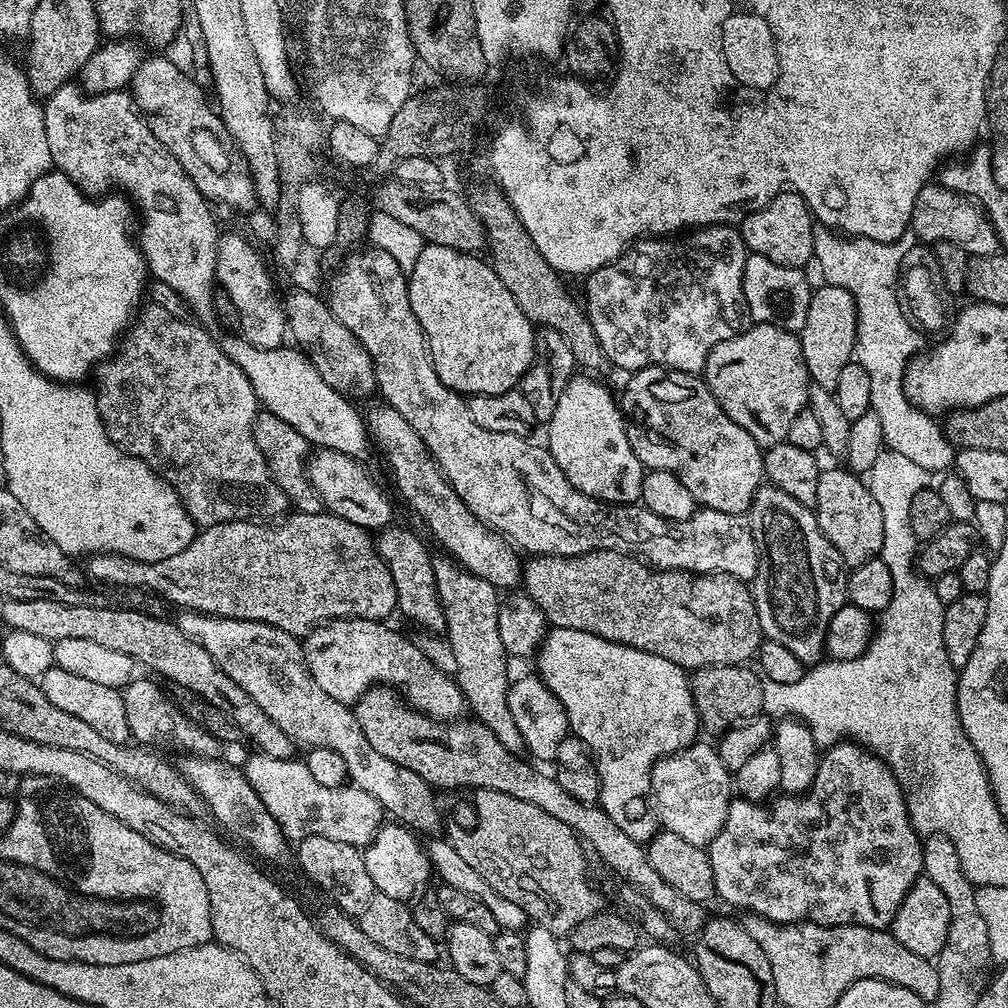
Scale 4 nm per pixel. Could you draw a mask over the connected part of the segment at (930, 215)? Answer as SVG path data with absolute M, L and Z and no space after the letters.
M929 182L922 190L918 190L918 198L914 198L912 207L910 228L915 239L925 245L935 245L937 240L954 242L954 246L962 246L969 257L993 256L1001 251L1000 239L987 212L971 196L943 188L938 182Z

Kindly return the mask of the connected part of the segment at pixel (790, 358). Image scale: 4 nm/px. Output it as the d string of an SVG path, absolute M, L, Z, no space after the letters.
M753 323L737 336L718 342L718 346L714 346L706 358L702 379L708 384L724 413L738 426L742 426L746 434L750 434L750 438L754 438L754 442L758 442L764 450L773 448L775 444L785 443L795 416L808 407L810 381L806 358L802 356L800 337L795 332L787 332L773 324Z

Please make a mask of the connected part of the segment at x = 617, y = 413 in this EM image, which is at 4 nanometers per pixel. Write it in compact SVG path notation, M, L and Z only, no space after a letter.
M588 374L573 375L566 390L562 390L562 398L558 398L558 406L554 406L554 418L546 421L546 447L554 462L558 462L562 474L566 474L566 478L582 494L593 496L596 500L605 500L608 504L635 504L640 498L646 469L630 446L624 414L617 397L612 397L611 390L596 380L599 379Z

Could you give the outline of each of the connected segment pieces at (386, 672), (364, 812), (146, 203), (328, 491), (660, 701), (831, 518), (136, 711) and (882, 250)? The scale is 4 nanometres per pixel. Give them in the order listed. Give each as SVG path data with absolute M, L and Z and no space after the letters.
M332 618L312 629L303 637L302 651L314 682L330 698L352 706L377 683L375 680L385 680L382 682L395 689L409 708L417 708L424 716L445 722L461 719L466 712L466 701L455 679L449 673L447 676L422 649L416 648L414 641L388 626L378 620Z
M254 752L244 762L244 774L258 798L270 810L289 841L299 842L308 836L335 838L337 842L346 842L350 846L363 849L371 840L376 839L376 832L385 823L386 813L380 803L366 790L355 786L322 786L310 774L303 759L274 758Z
M69 82L54 90L42 107L53 165L89 194L115 189L115 184L125 188L120 190L131 197L139 209L138 216L144 219L138 243L151 275L177 292L185 305L196 311L195 319L201 325L215 325L212 289L218 284L215 254L222 232L216 229L213 205L194 186L190 174L182 170L178 158L154 138L154 130L150 130L135 100L124 90L89 94L79 83Z
M321 448L308 458L308 477L314 490L322 498L325 509L369 530L383 530L393 523L392 504L388 496L376 485L376 480L359 460L338 450Z
M552 628L540 643L534 663L540 679L550 686L558 702L562 702L571 735L587 746L596 761L596 773L600 775L600 807L629 838L647 845L661 827L660 817L650 807L652 768L662 757L697 743L696 731L699 733L702 728L685 669L658 654L646 654L646 650L634 650L625 644L598 638L586 630L569 628Z
M844 466L825 467L818 478L818 498L814 511L822 534L826 534L834 550L838 550L845 565L864 564L879 557L884 541L882 510L878 502L874 502L874 494L870 494L867 483L857 473Z
M133 678L124 685L124 705L126 706L126 722L130 726L132 740L137 745L156 746L159 740L173 740L185 753L206 758L217 758L221 755L221 741L215 740L204 728L190 721L180 712L175 703L170 702L170 696L163 692L157 681L139 680Z
M831 228L816 232L815 263L820 263L823 283L850 290L856 303L855 363L870 374L870 412L882 422L882 434L887 451L903 454L929 474L944 474L953 467L957 449L944 436L939 423L921 408L913 408L904 393L904 372L908 361L921 351L917 325L910 319L898 295L900 263L914 243L911 231L894 242L874 242L870 238L845 238Z

